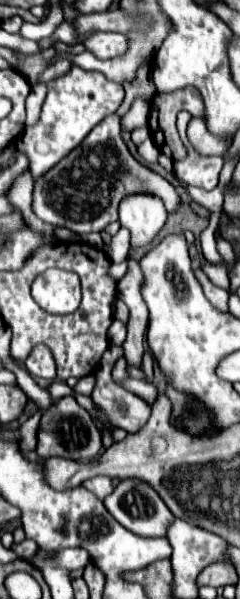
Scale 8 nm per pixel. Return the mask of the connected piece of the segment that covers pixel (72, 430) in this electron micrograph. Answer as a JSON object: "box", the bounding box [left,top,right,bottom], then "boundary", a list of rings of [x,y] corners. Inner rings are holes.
{"box":[36,396,102,462],"boundary":[[[72,396],[56,400],[50,406],[50,410],[42,416],[40,430],[38,430],[38,448],[36,448],[40,458],[60,456],[68,460],[86,462],[86,460],[96,458],[100,448],[102,448],[102,436],[100,436],[98,426],[90,418],[90,414]]]}

